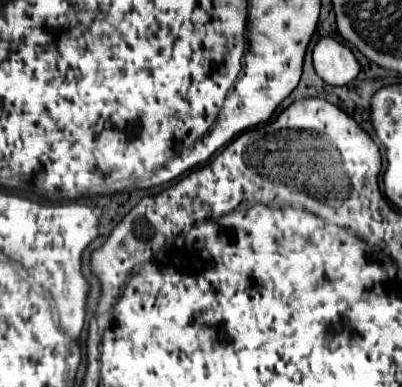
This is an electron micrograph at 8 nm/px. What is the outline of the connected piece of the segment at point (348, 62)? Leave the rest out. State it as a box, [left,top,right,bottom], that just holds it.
[314,36,360,86]

